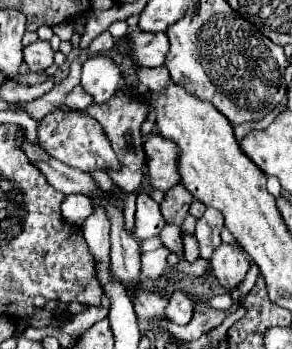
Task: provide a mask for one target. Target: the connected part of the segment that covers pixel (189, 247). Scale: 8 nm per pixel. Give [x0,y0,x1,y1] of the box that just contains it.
[181,232,199,262]

